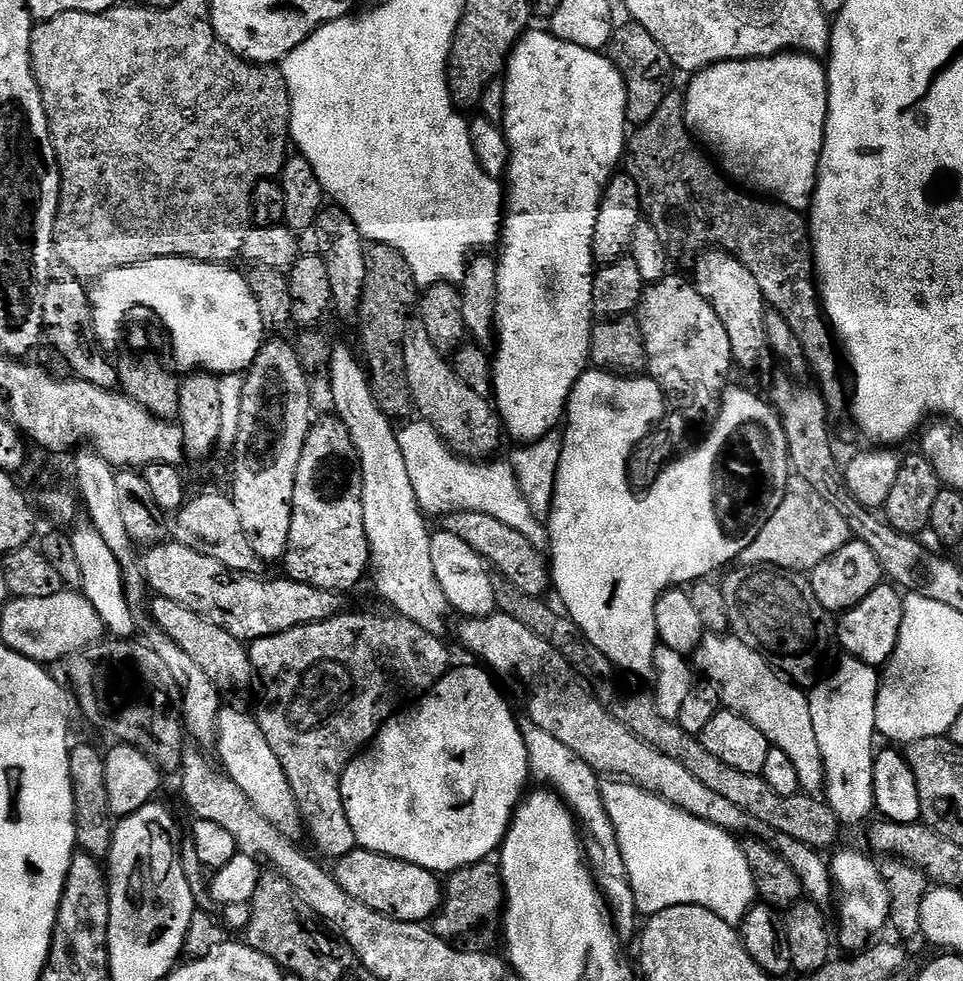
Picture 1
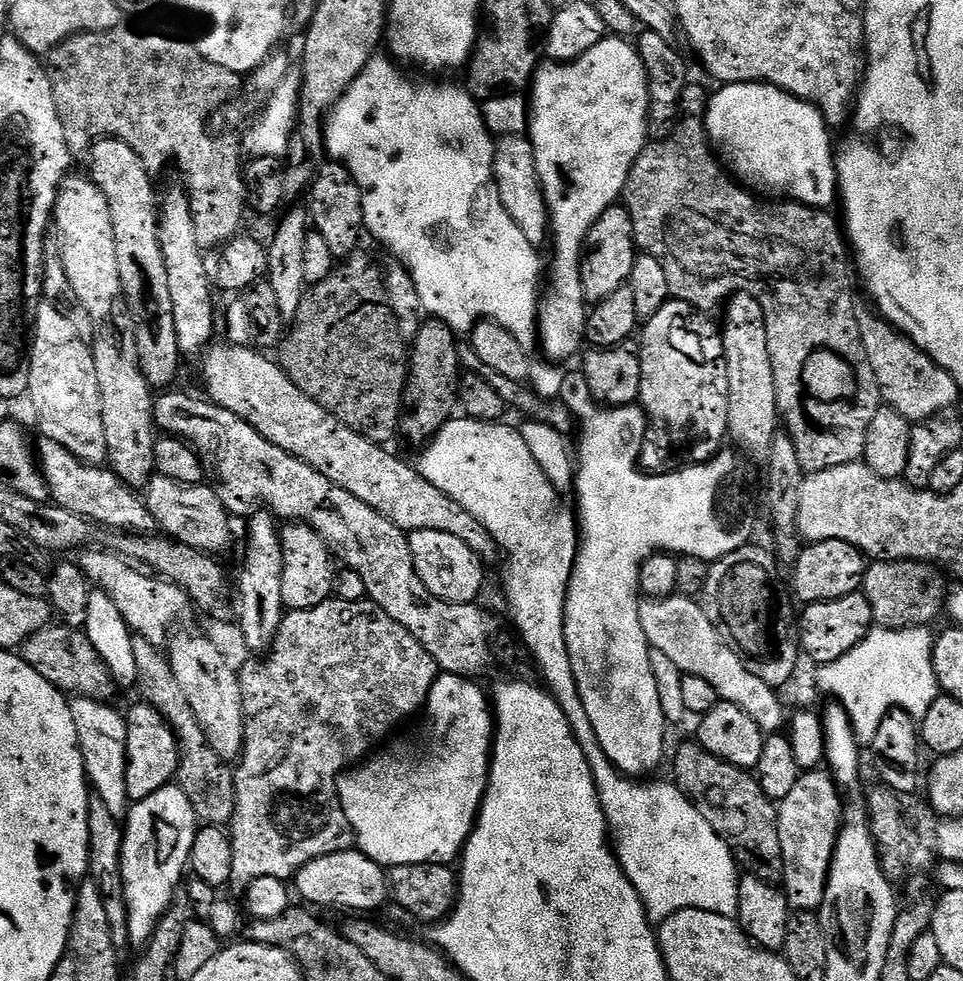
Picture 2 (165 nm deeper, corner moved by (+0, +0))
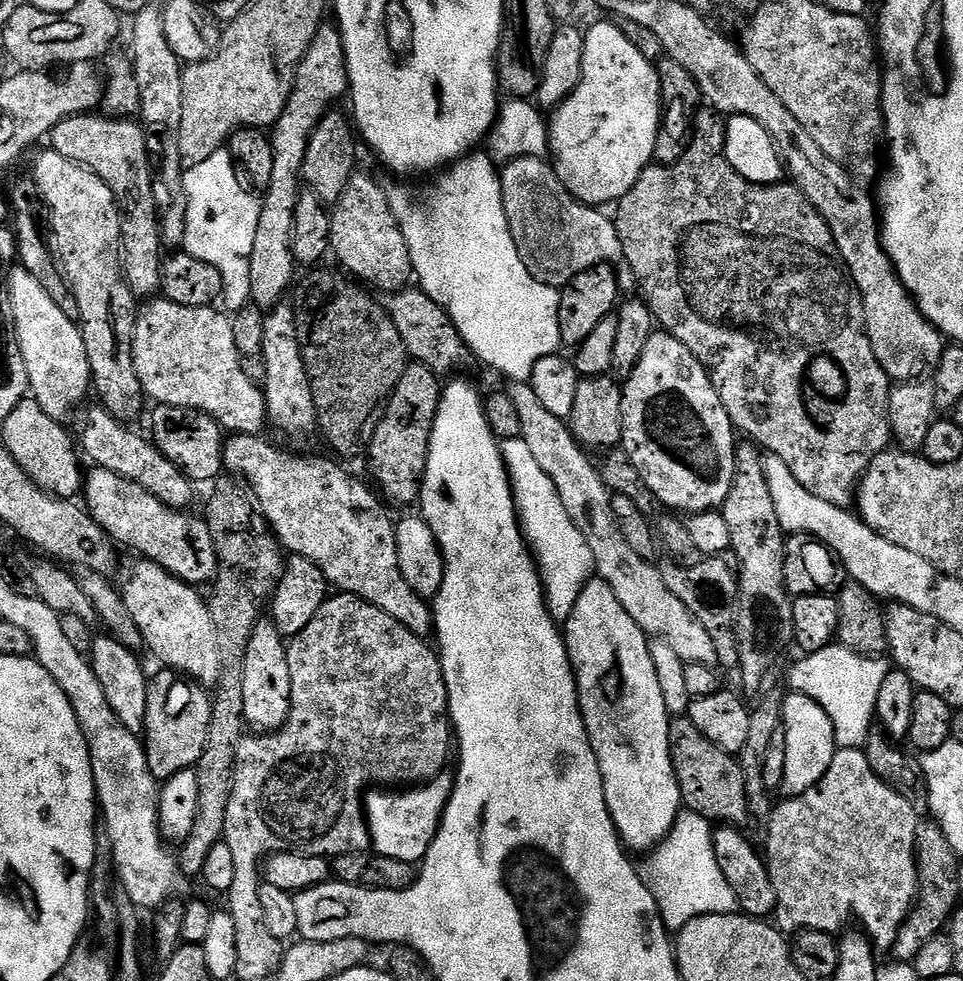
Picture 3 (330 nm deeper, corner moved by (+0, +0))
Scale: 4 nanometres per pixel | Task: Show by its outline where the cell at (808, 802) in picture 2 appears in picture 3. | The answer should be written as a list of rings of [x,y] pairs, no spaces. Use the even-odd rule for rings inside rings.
[[[837,747],[834,762],[830,764],[830,770],[826,770],[826,774],[822,774],[820,781],[814,786],[810,786],[810,790],[806,790],[802,795],[783,799],[782,802],[782,804],[777,803],[775,805],[771,820],[766,824],[766,830],[768,830],[766,863],[770,882],[774,886],[774,894],[776,895],[775,927],[785,934],[809,932],[810,930],[836,934],[851,916],[857,916],[861,926],[868,931],[866,933],[867,939],[874,945],[875,951],[880,953],[886,951],[887,948],[889,951],[895,945],[900,927],[904,925],[904,921],[911,914],[920,890],[920,871],[916,868],[917,805],[911,804],[901,789],[893,786],[885,777],[876,773],[874,766],[870,766],[870,758],[863,747]]]

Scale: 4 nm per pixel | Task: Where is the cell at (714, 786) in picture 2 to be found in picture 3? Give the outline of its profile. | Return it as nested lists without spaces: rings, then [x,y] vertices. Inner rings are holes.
[[[687,714],[671,721],[670,754],[678,778],[680,799],[687,811],[697,812],[705,820],[724,826],[740,826],[743,820],[749,819],[746,782],[739,759],[731,752],[723,752],[703,736]]]

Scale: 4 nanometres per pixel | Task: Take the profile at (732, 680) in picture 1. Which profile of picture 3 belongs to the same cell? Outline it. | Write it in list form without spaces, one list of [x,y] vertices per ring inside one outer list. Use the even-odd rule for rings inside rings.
[[[512,382],[507,385],[506,391],[510,402],[514,402],[514,410],[518,410],[518,418],[522,418],[521,435],[534,453],[534,459],[538,466],[546,470],[550,482],[558,490],[558,498],[562,498],[562,506],[566,506],[566,514],[582,530],[586,538],[586,546],[596,559],[596,572],[599,579],[614,590],[618,602],[634,618],[636,625],[642,629],[653,640],[666,642],[689,664],[711,664],[715,665],[718,660],[718,649],[712,644],[710,634],[700,625],[670,594],[663,581],[659,567],[653,561],[643,560],[641,556],[626,542],[626,534],[622,532],[622,526],[614,514],[612,498],[613,489],[600,477],[600,469],[593,462],[587,451],[576,441],[571,427],[559,420],[553,409],[542,406],[538,394],[534,394],[531,383]]]

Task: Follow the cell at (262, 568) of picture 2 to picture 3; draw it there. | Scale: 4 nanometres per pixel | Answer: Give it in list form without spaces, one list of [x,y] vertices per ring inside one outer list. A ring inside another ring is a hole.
[[[262,618],[254,626],[254,634],[246,650],[246,666],[242,674],[242,702],[247,727],[260,734],[280,731],[292,709],[286,640],[268,618]]]

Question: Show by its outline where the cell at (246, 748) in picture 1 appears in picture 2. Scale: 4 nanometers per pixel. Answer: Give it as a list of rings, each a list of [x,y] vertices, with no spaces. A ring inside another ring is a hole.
[[[196,632],[173,635],[166,655],[172,663],[174,678],[178,678],[178,686],[182,686],[186,698],[190,698],[190,710],[194,710],[194,718],[198,718],[210,746],[214,746],[224,761],[235,761],[244,746],[244,711],[240,705],[242,690],[237,669],[228,665],[214,641]]]

